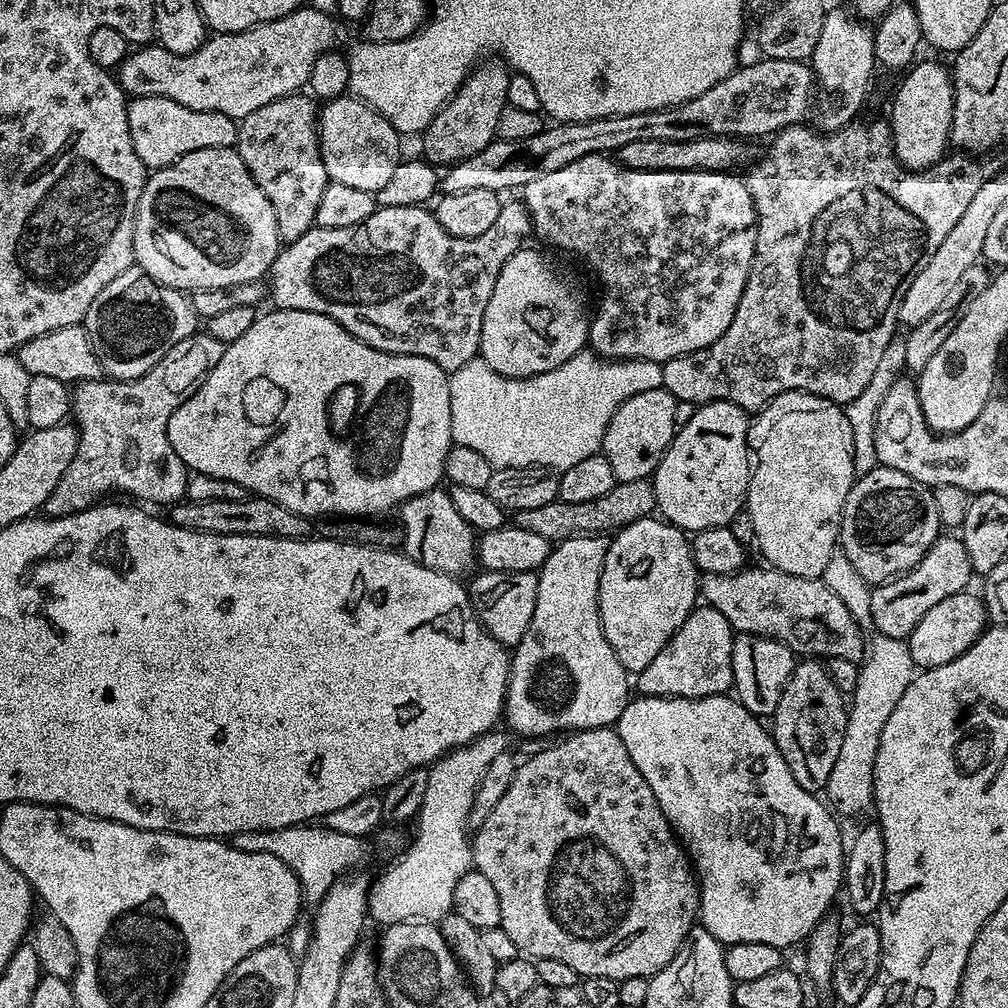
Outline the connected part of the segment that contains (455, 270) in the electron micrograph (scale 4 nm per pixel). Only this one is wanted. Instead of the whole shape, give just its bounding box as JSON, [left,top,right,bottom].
[270,199,532,374]

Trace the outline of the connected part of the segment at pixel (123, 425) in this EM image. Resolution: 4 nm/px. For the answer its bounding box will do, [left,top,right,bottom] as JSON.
[43,332,227,517]

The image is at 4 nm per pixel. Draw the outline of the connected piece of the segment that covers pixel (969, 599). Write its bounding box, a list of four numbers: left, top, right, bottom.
[906,590,989,669]

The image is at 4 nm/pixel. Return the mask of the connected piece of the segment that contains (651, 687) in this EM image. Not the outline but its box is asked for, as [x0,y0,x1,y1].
[634,606,734,700]

